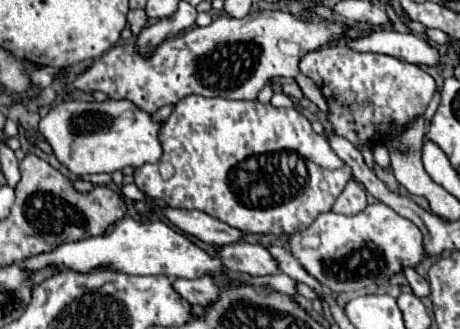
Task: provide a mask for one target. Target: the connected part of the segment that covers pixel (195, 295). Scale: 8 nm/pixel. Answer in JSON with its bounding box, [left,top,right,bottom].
[173,276,219,308]

